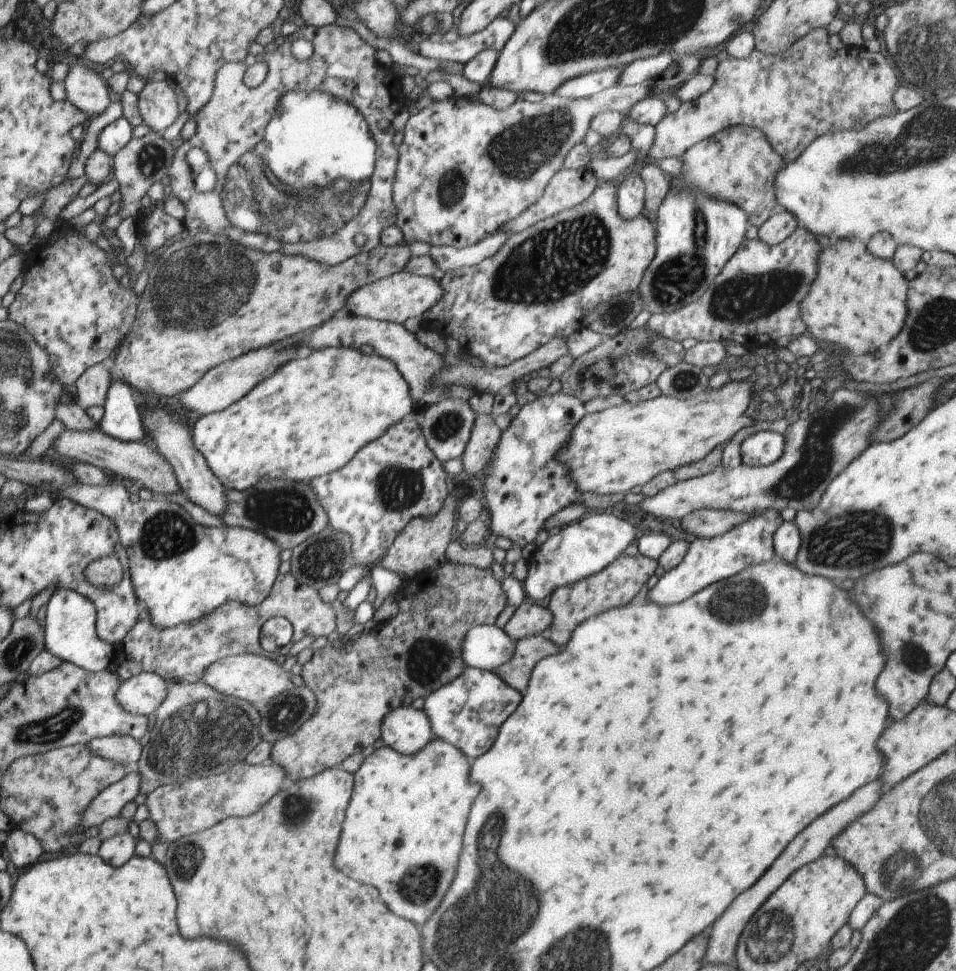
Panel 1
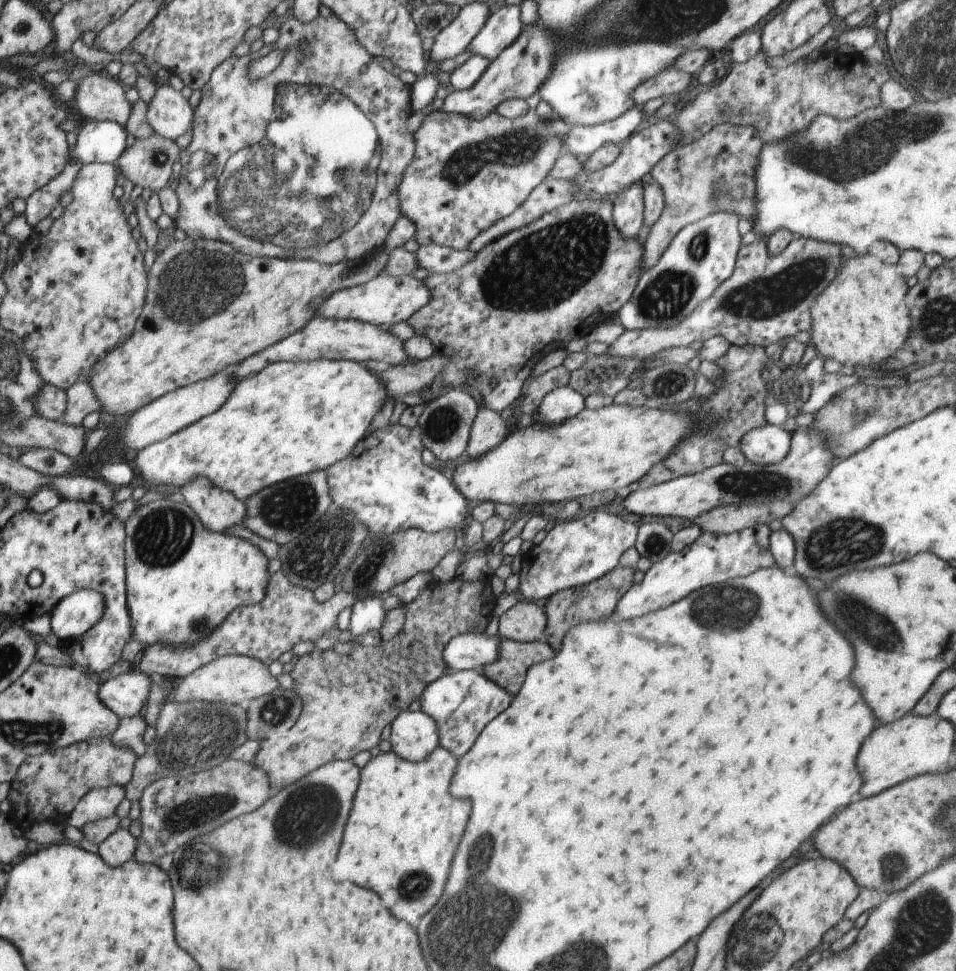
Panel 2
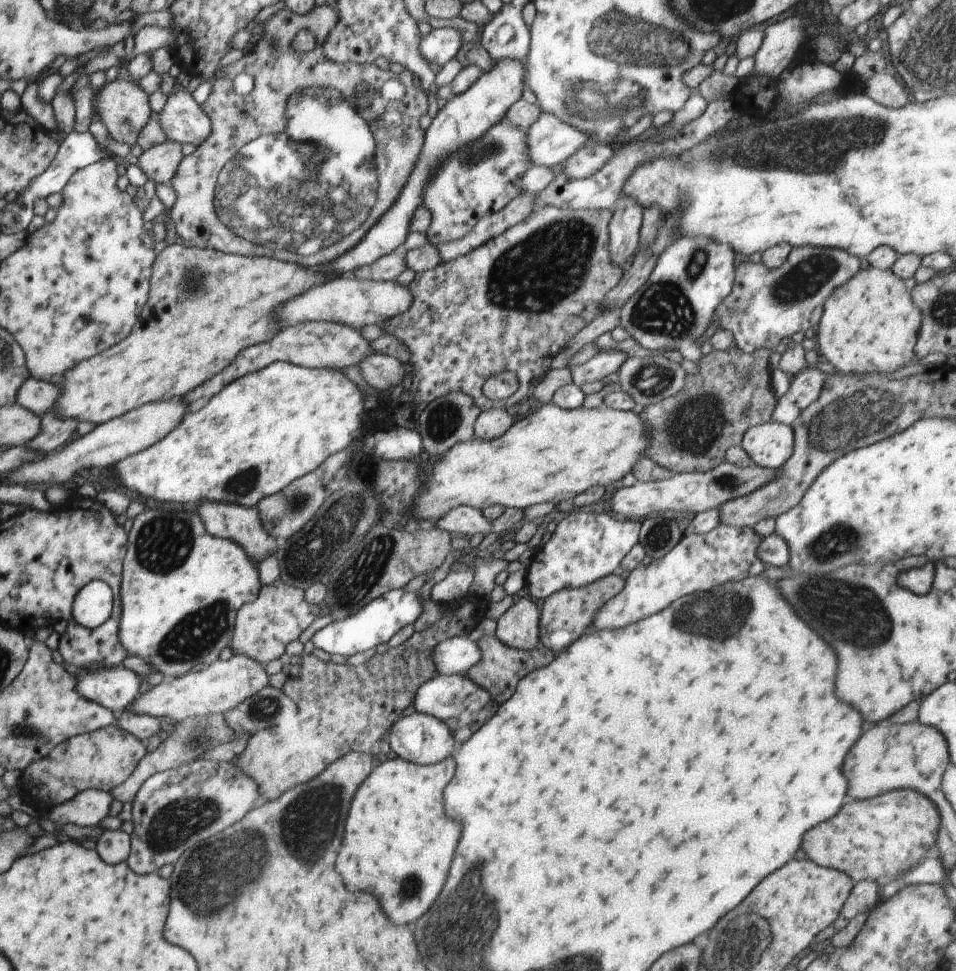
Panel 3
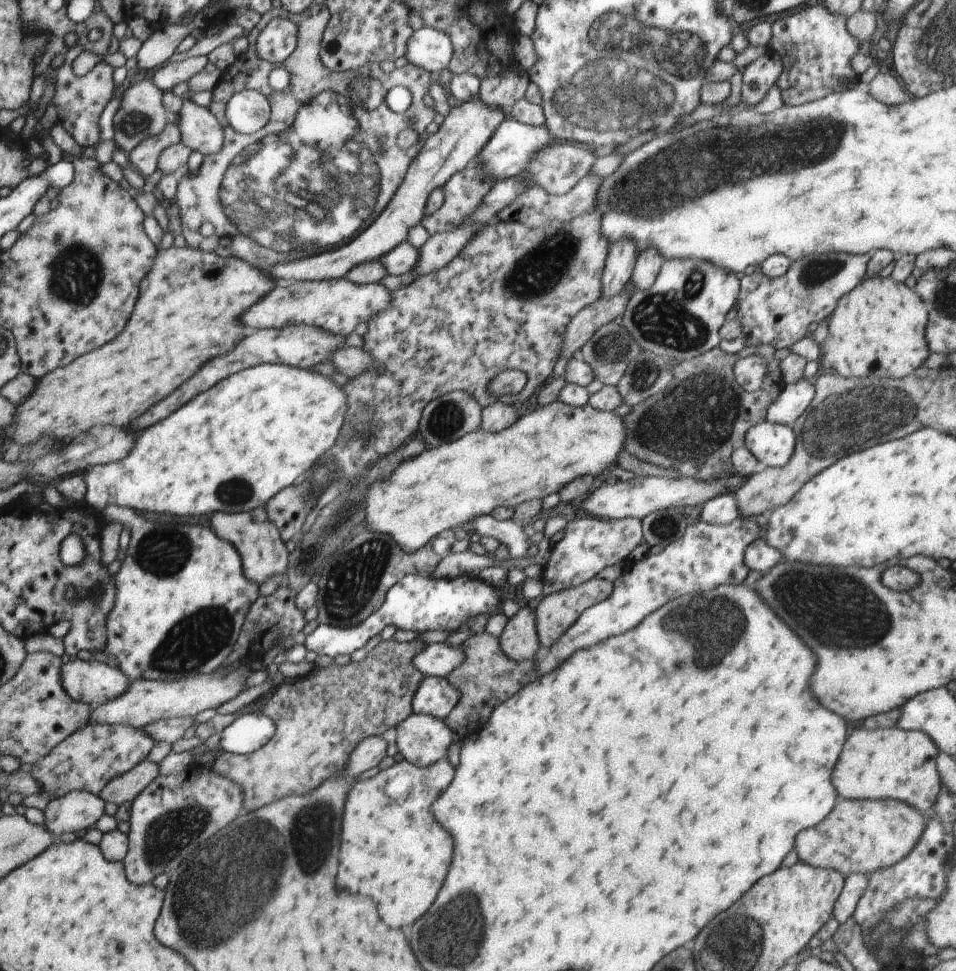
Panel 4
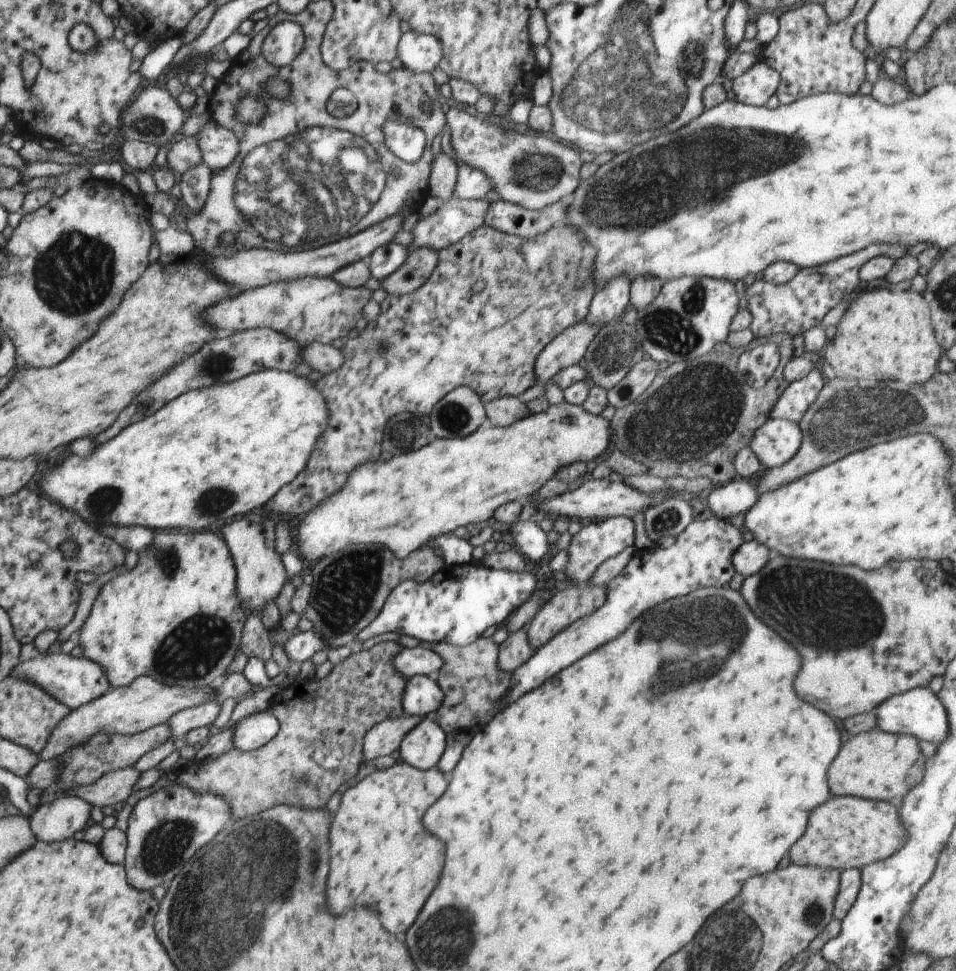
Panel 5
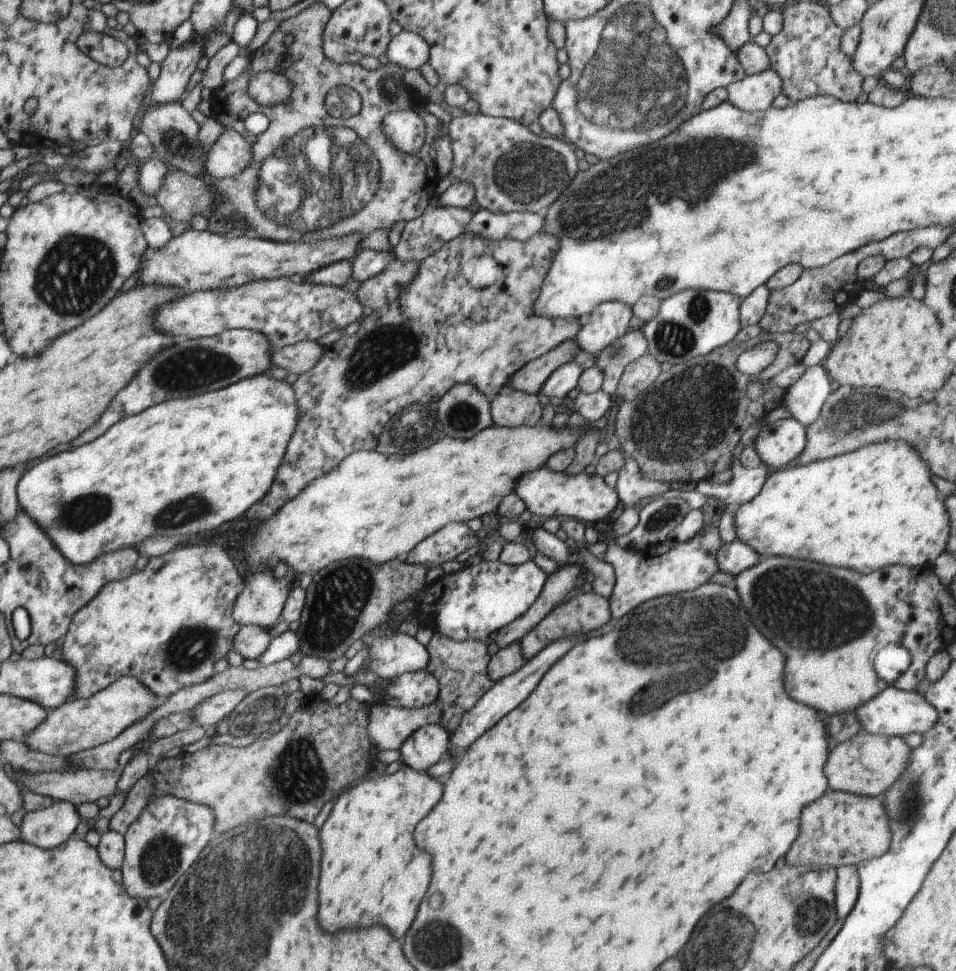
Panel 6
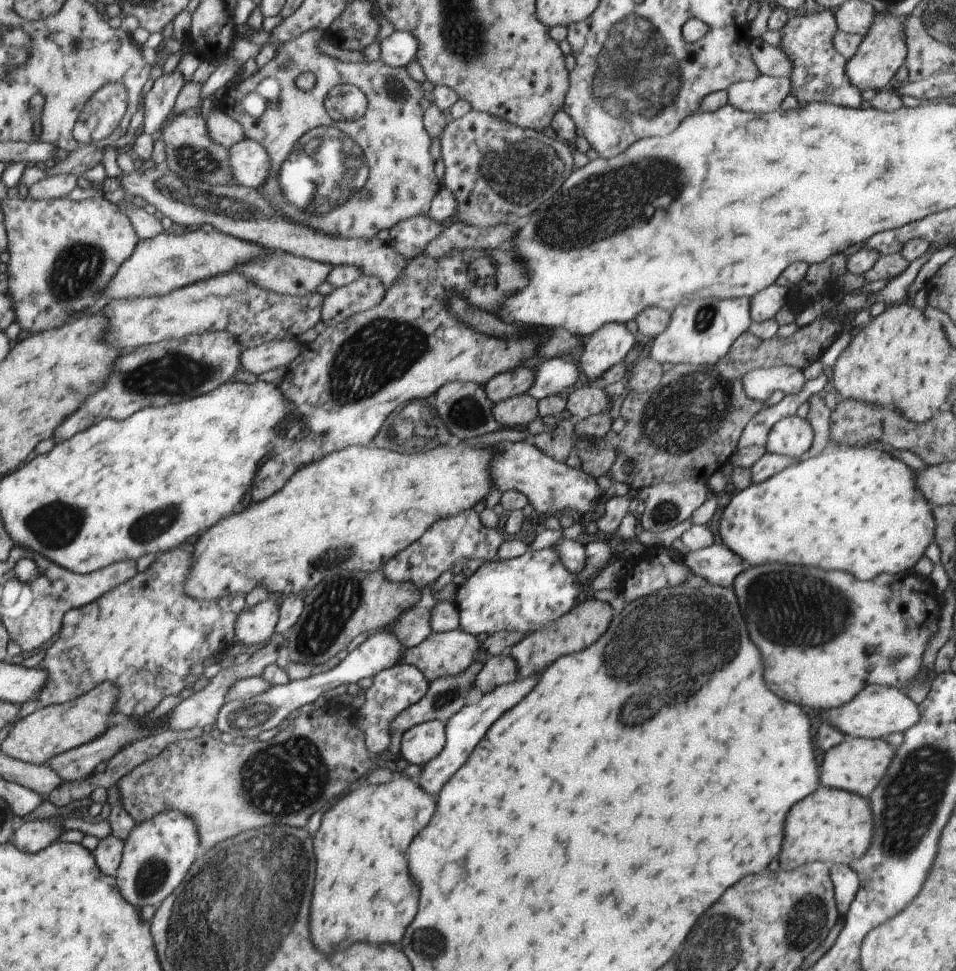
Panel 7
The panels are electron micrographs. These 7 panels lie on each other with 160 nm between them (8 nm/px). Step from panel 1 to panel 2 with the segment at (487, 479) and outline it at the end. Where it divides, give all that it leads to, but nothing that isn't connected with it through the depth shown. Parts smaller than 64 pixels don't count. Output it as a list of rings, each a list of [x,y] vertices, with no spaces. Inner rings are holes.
[[[568,386],[558,387],[542,399],[537,408],[537,422],[541,425],[556,427],[584,410],[586,408],[585,399]]]

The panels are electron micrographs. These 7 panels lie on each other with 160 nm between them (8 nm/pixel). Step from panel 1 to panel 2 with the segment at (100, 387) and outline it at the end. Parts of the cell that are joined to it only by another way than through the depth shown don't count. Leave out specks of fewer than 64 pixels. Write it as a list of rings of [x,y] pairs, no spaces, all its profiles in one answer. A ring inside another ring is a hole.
[[[83,379],[75,382],[67,392],[66,412],[61,422],[78,426],[83,424],[84,418],[91,412],[101,412],[102,403],[96,396],[90,380]]]

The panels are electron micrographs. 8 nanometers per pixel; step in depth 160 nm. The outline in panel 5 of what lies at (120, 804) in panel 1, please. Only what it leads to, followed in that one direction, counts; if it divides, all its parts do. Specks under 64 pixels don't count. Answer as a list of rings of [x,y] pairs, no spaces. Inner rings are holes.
[[[64,795],[49,804],[37,805],[30,818],[38,841],[53,843],[72,838],[90,820],[92,804],[75,795]]]

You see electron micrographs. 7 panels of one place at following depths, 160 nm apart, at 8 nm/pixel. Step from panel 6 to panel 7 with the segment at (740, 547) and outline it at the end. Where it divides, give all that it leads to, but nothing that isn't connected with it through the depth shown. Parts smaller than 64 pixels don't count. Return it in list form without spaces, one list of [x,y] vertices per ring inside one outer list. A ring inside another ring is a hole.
[[[722,542],[684,556],[689,571],[706,578],[708,584],[721,587],[732,586],[734,579],[747,567],[743,558]]]

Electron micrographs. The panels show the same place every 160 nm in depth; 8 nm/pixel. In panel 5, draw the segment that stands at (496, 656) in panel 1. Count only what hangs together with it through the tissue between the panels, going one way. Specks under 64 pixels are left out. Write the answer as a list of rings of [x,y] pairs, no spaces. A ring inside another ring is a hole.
[[[420,646],[404,647],[393,659],[393,665],[406,678],[414,675],[435,677],[443,667],[443,660],[434,649],[426,649]]]

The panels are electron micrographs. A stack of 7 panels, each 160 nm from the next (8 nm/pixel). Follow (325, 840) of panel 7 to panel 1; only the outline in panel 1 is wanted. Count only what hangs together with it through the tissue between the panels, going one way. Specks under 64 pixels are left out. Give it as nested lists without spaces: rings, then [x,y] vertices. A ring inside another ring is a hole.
[[[436,737],[420,752],[413,755],[403,755],[388,745],[374,749],[374,752],[365,758],[360,769],[354,774],[353,793],[342,821],[342,834],[340,834],[340,844],[338,844],[338,852],[336,852],[336,858],[334,858],[334,866],[340,872],[344,872],[346,876],[350,876],[350,878],[354,878],[358,882],[374,884],[378,888],[378,892],[380,892],[380,898],[386,902],[386,906],[390,906],[390,910],[394,914],[400,914],[400,916],[404,916],[404,918],[408,918],[408,920],[412,920],[416,924],[424,924],[434,914],[434,910],[440,906],[440,902],[442,902],[450,888],[450,884],[452,884],[452,880],[454,880],[458,858],[460,858],[460,850],[462,850],[464,826],[466,826],[472,803],[481,791],[481,784],[473,783],[470,780],[471,763],[469,758],[453,744]]]

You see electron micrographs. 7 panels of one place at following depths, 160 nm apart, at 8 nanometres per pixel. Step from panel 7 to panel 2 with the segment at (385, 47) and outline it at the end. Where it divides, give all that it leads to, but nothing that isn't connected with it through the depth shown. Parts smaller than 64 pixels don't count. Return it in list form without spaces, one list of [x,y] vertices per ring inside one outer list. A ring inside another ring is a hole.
[[[485,2],[461,7],[456,18],[435,37],[432,48],[427,51],[431,65],[466,51],[468,43],[480,32],[490,15],[490,5]]]

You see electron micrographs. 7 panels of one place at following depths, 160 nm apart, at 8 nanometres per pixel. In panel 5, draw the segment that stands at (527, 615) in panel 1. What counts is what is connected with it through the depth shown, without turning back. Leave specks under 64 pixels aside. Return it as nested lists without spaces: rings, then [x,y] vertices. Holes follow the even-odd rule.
[[[527,628],[512,631],[499,644],[498,666],[505,671],[513,672],[522,666],[536,650],[532,648],[527,637]]]

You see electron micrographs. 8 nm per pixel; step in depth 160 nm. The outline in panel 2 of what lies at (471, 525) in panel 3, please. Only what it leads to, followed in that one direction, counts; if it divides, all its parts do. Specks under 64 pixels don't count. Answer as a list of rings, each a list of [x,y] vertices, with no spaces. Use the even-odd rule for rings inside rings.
[[[391,424],[378,428],[355,444],[354,450],[344,459],[325,469],[328,490],[333,505],[348,511],[367,528],[370,541],[382,535],[389,535],[406,529],[422,529],[435,533],[447,528],[460,530],[470,520],[471,504],[442,472],[422,461],[424,446],[417,429]]]

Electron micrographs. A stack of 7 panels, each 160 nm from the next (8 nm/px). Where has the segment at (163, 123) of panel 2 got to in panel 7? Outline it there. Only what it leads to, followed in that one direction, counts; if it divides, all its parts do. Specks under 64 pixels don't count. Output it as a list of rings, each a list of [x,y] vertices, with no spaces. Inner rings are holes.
[[[240,140],[228,152],[235,184],[253,189],[264,186],[266,178],[270,176],[270,156],[258,142]]]

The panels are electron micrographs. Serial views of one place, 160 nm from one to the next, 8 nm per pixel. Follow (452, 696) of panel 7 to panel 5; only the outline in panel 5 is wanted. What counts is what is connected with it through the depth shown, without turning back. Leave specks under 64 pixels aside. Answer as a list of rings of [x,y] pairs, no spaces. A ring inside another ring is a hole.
[[[406,716],[397,719],[384,719],[375,724],[366,734],[363,742],[365,762],[378,756],[388,756],[399,749],[402,739],[412,730],[423,717]]]

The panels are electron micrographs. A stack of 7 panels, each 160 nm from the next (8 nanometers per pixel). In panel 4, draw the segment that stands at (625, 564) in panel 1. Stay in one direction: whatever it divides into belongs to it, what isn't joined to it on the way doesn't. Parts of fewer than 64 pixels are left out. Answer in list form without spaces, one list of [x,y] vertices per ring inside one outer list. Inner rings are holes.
[[[594,577],[584,584],[559,590],[542,598],[535,610],[537,635],[542,649],[548,650],[580,618],[580,615],[587,608],[607,599],[612,594],[614,587],[614,582],[611,580]]]

